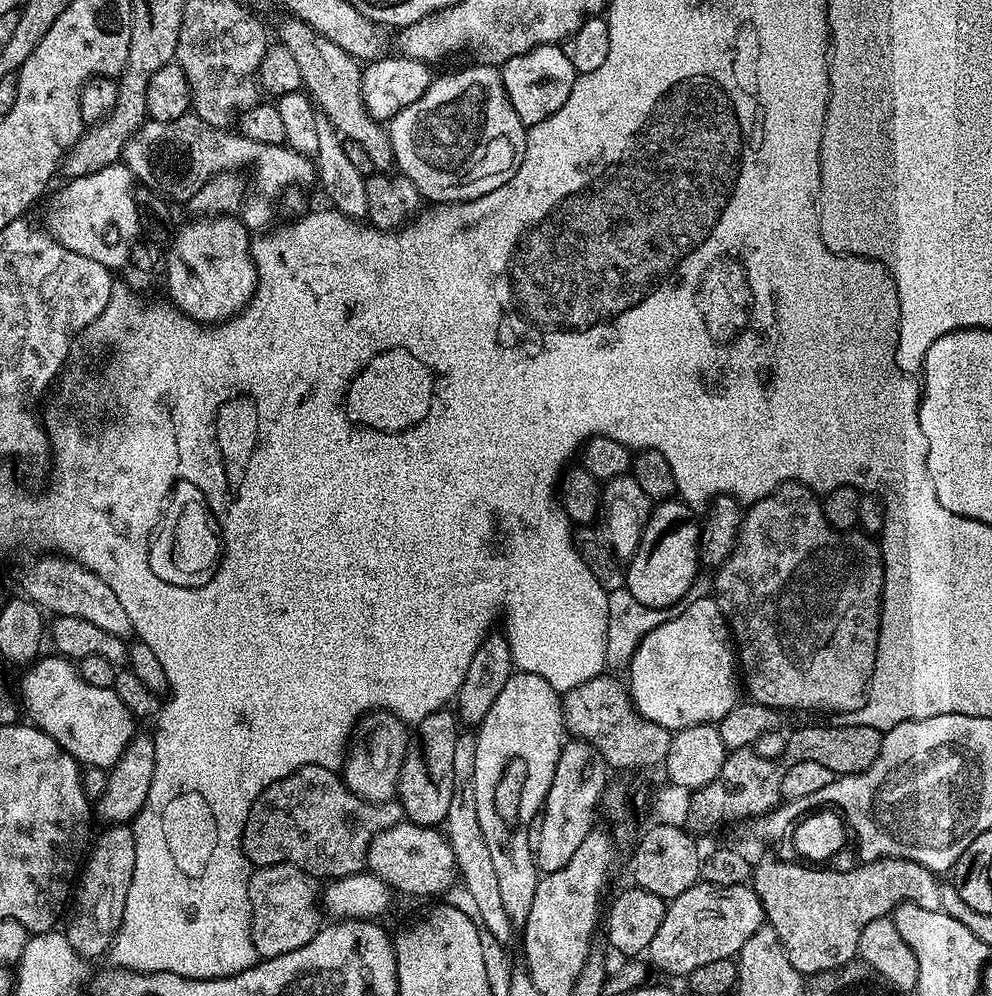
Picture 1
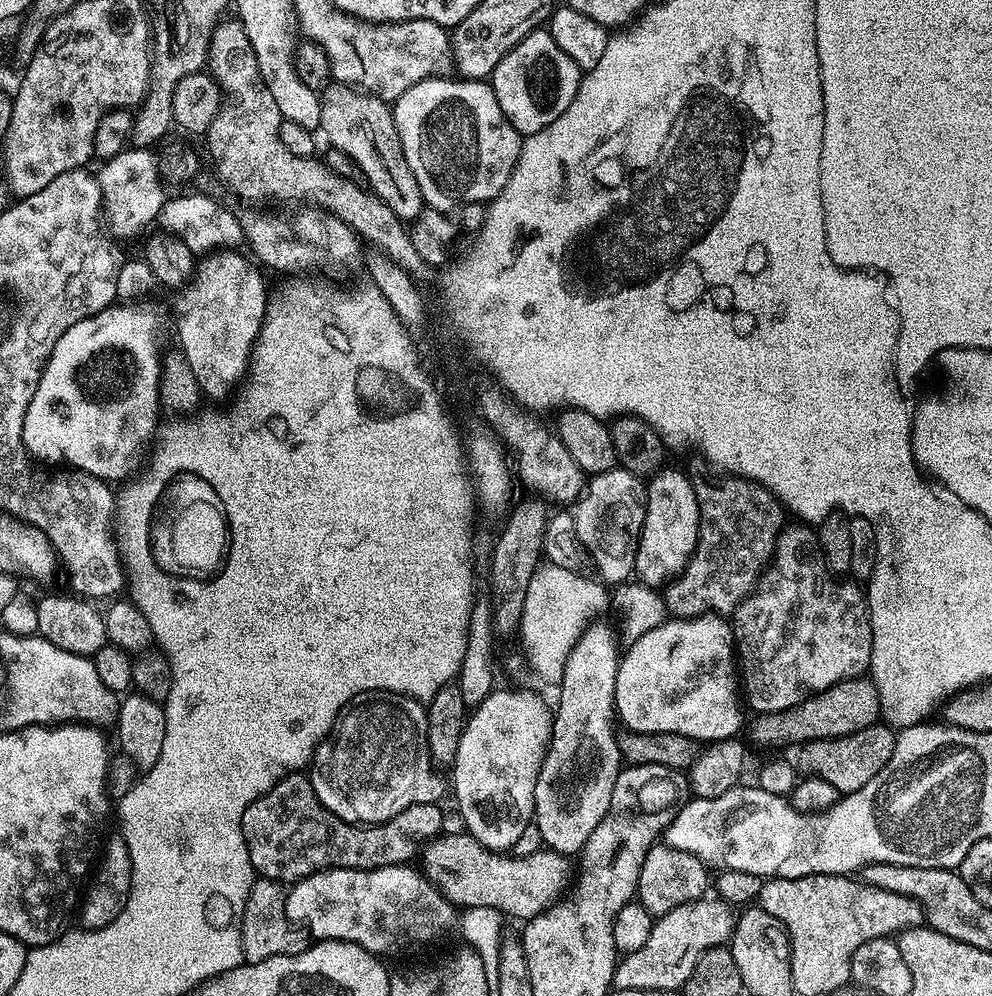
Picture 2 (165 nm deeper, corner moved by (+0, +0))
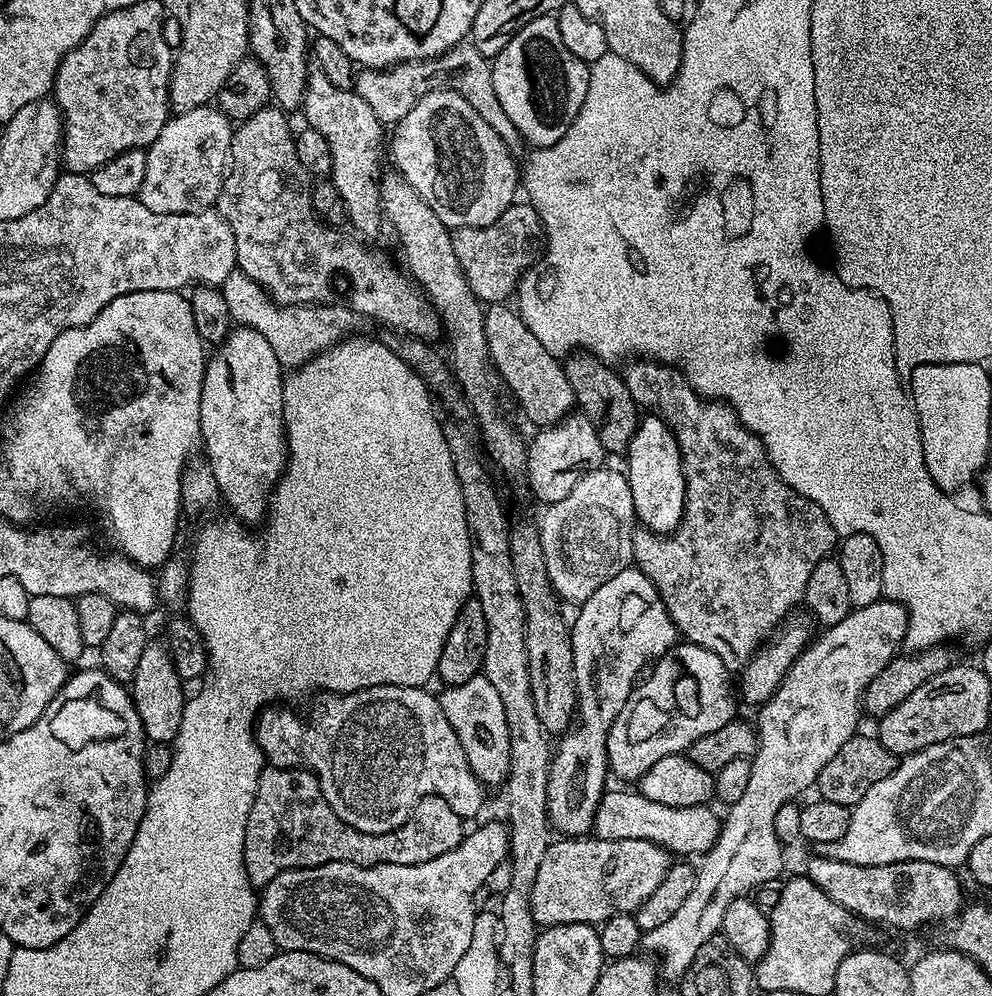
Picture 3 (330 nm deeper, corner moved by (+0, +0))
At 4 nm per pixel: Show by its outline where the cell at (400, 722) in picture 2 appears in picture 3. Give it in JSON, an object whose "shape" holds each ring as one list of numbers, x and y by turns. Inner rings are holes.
{"shape":[[374,686,336,694,321,712,313,714,312,724,299,720,288,709,291,707,269,706,257,719,256,745,260,747,263,759,273,768,303,766,313,772,334,814,338,814,342,822,372,836,393,832,402,826,424,796,437,796,450,802,450,810,462,818,476,816,484,808,485,785,470,770,462,742,458,742,458,734,454,726,450,726,439,699,428,691,427,687]]}

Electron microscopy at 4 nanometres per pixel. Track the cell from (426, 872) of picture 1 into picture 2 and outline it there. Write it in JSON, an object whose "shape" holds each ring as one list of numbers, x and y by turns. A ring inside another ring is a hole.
{"shape":[[467,834,448,835,441,835,423,849,423,867,461,909,489,907,500,912,504,918,513,916,519,922,527,922,553,904,559,904,565,895,563,892,573,887,572,868,565,853,541,850,529,857,516,857,485,848]]}

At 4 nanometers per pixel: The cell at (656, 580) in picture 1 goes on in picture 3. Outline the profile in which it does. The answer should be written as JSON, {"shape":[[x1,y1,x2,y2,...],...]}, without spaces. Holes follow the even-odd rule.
{"shape":[[659,415,645,416,648,417,637,423,626,453,628,485,634,498,637,521,649,532,671,534,680,525,684,513,684,471,680,465,680,447,676,445,676,435]]}

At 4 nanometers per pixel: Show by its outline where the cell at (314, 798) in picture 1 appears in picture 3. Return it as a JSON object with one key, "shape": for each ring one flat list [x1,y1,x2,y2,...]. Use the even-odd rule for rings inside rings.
{"shape":[[265,767,260,774,258,790,254,794,254,802,250,806,250,814,246,822,246,838,244,839,244,865,248,880,253,886,263,886,278,878,278,874,289,872,295,868,317,868,330,862,346,862,363,868,373,868,379,864,397,864,398,866,414,866,422,862,430,862,460,845,466,835,465,821,454,810,450,810,450,802,437,796,424,796,414,806,412,815,402,822,402,826,393,832,384,832,380,836,372,836,368,832,360,832,354,826,342,822,338,814,326,802,322,794,322,786,313,772,303,767,273,768]]}

